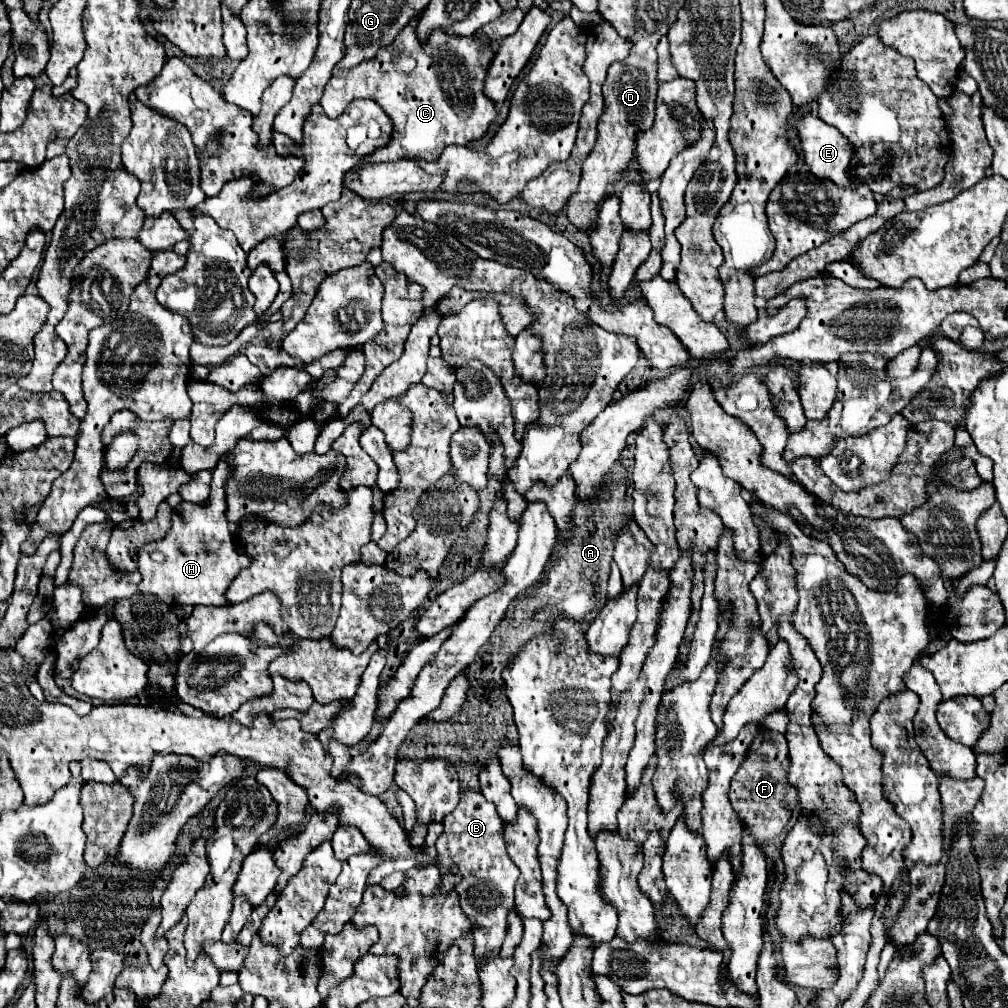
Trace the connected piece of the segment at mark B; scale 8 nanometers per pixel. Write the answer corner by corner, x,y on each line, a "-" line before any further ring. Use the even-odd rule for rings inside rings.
466,790
454,812
444,818
444,832
436,842
438,858
442,868
458,864
462,882
456,884
462,910
476,920
478,930
474,930
474,956
478,966
486,964
490,956
500,952
502,940
506,936
506,916
514,908
514,886
520,876
518,866
510,860
506,852
506,842
502,836
504,822
500,820
492,802
474,790

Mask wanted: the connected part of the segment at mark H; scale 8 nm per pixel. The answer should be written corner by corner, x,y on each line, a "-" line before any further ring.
224,456
218,460
218,466
212,470
214,478
210,484
210,498
204,506
196,506
190,502
180,502
172,516
172,530
166,536
166,552
160,544
148,544
138,552
138,570
142,574
142,582
138,586
140,592
148,592
158,596
164,604
214,604
224,606
226,588
230,582
252,564
248,554
236,550
234,540
230,536
230,528
226,522
226,494
224,482
230,476
230,466

